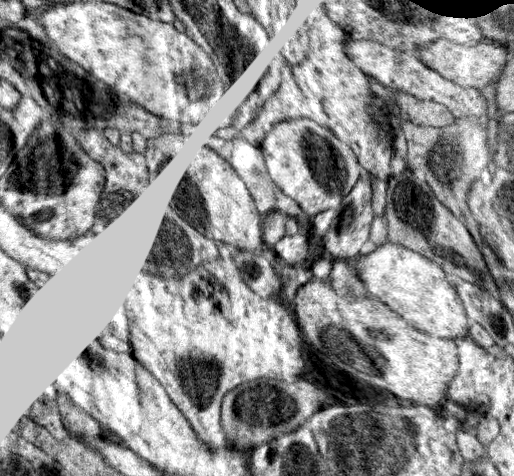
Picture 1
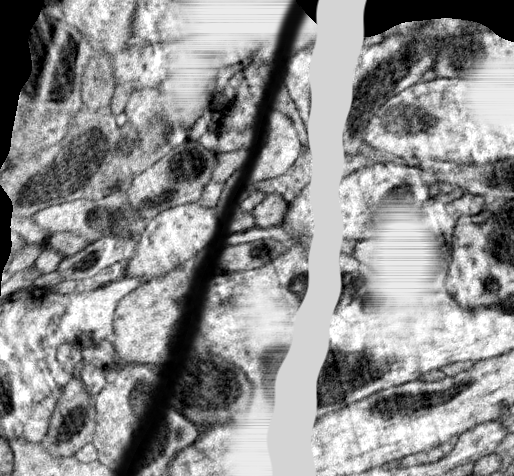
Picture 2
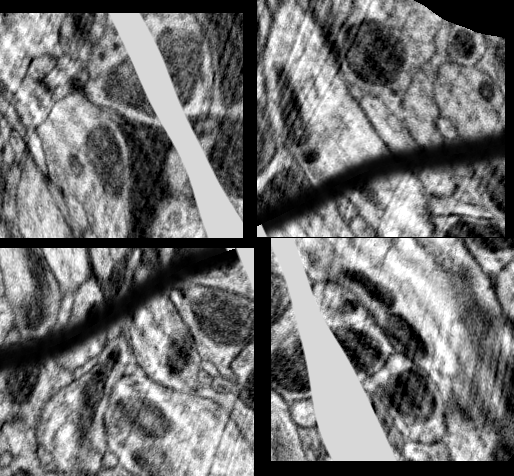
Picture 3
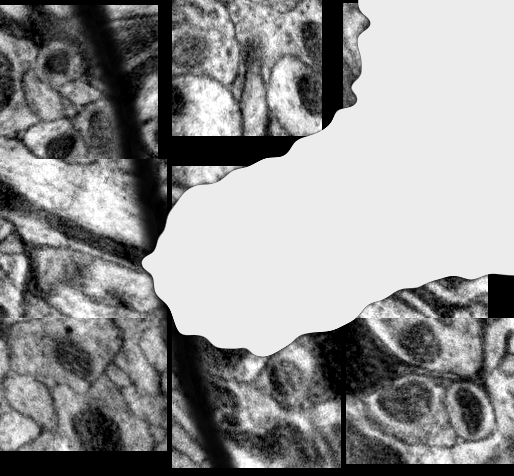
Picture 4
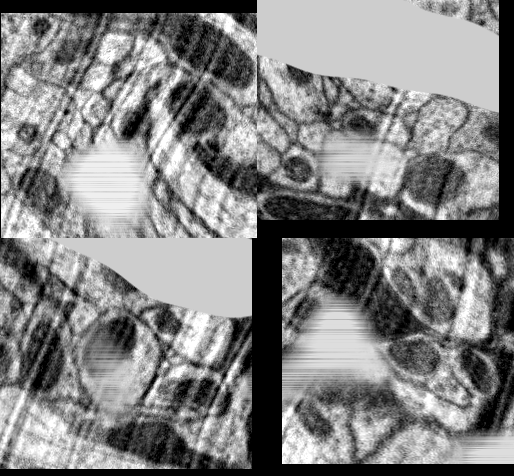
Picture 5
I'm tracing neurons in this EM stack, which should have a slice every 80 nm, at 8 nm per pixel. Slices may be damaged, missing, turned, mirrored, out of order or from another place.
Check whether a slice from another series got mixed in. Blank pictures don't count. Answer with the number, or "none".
none

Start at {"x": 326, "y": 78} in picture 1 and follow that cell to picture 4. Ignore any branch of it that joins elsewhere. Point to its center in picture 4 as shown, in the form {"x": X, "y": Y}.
{"x": 309, "y": 33}

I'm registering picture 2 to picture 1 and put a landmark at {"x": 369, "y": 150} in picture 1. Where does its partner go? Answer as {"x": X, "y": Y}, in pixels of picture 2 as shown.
{"x": 239, "y": 133}

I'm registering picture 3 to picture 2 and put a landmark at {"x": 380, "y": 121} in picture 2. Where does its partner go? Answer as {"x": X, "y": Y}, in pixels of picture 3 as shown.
{"x": 114, "y": 396}

